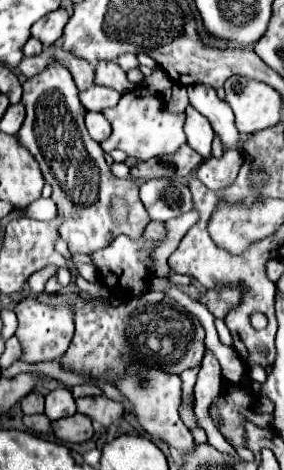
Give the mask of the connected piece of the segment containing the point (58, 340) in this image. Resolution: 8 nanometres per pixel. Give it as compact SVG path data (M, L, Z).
M24 298L18 306L16 306L16 316L18 316L18 330L16 330L16 338L22 344L22 360L24 362L48 362L48 360L56 360L60 358L74 336L74 310L72 304L58 304L58 306L50 306L46 302L40 302L38 298Z

